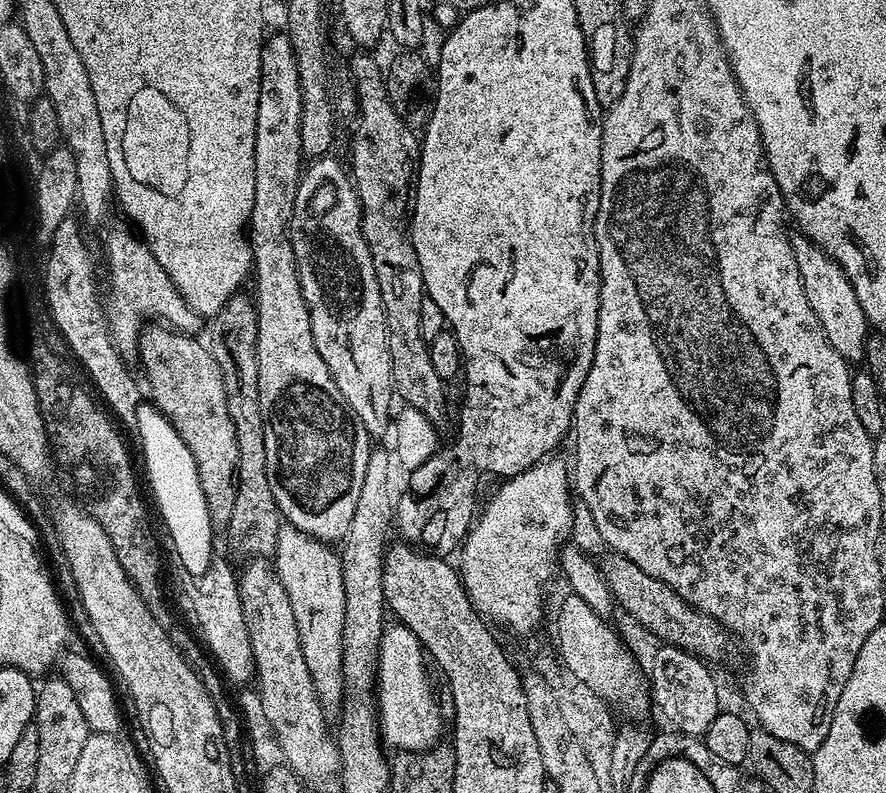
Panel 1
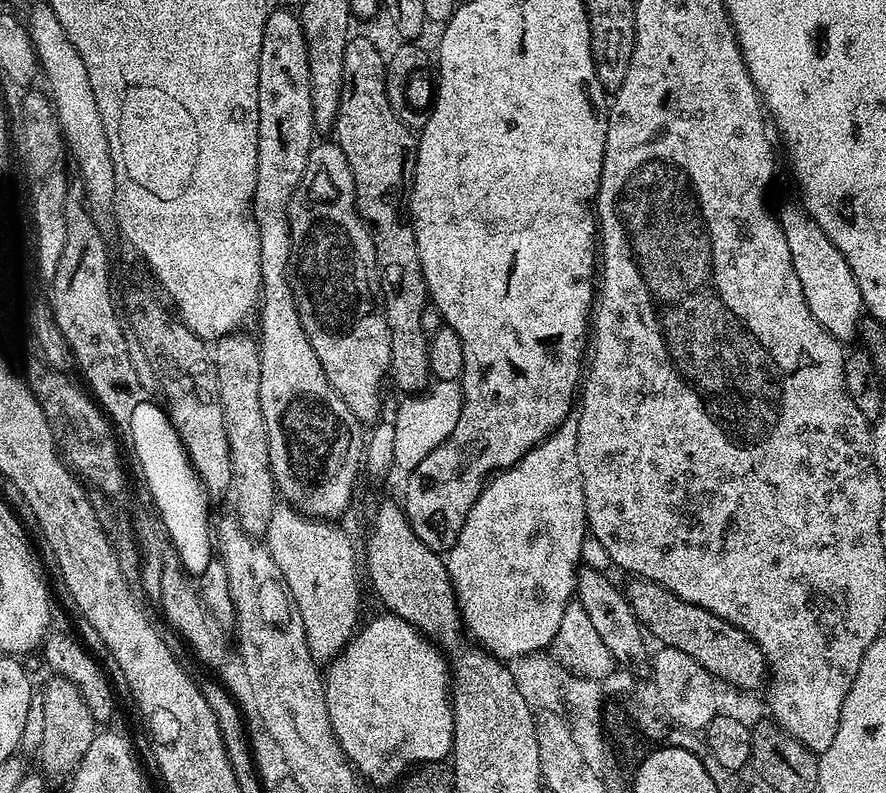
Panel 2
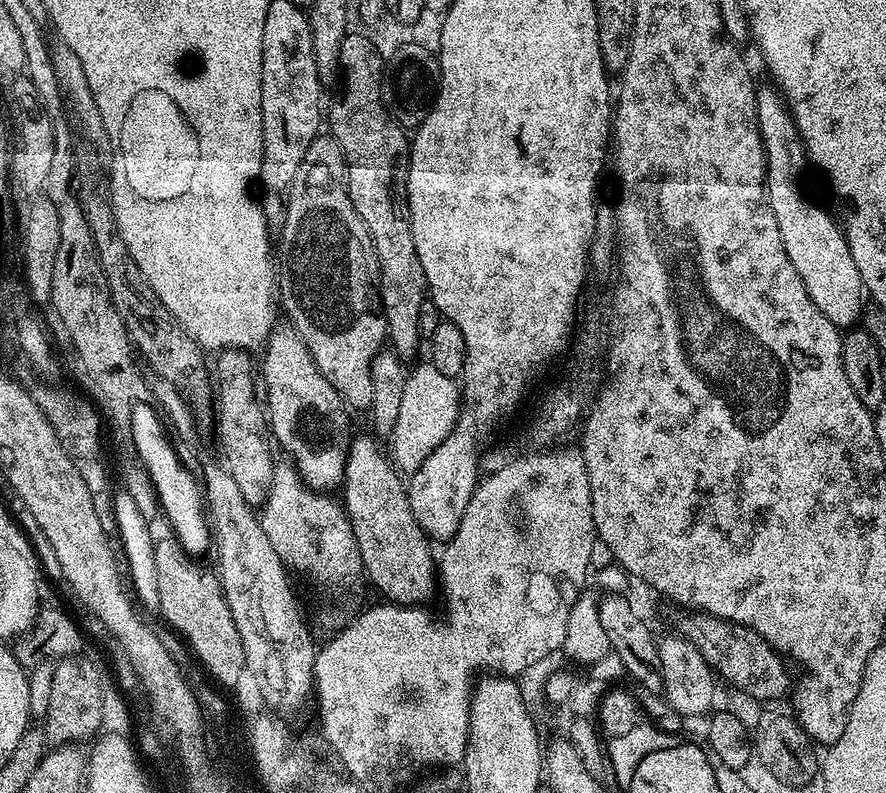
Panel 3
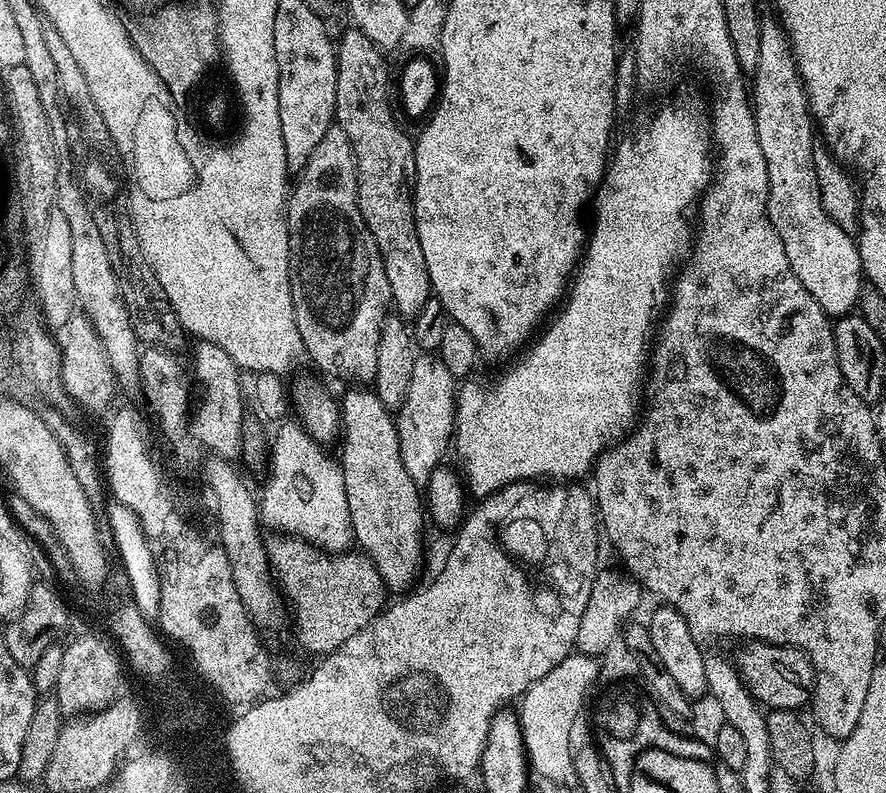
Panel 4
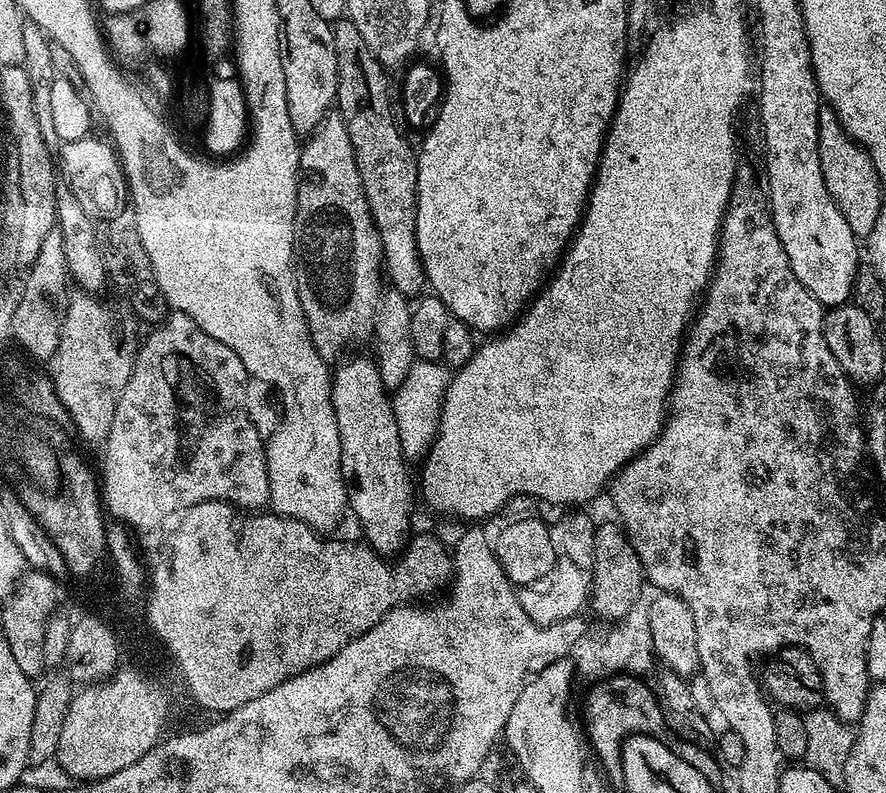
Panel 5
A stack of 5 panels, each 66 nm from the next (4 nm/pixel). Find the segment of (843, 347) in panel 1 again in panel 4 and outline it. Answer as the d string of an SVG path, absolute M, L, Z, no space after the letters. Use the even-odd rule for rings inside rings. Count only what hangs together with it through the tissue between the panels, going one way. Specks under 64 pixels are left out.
M767 14L760 17L761 41L759 43L759 59L758 68L755 73L750 76L750 99L754 109L754 122L758 130L758 143L762 145L762 155L766 157L766 174L768 175L768 217L774 226L774 230L782 238L782 246L786 250L786 258L790 258L790 266L794 270L794 274L798 274L798 282L802 282L802 286L806 286L806 290L810 290L810 294L814 298L814 302L818 302L818 306L822 306L822 310L830 318L839 318L847 316L859 305L860 290L862 287L862 277L864 276L864 268L860 265L860 250L854 236L841 229L834 222L833 218L826 214L823 209L823 202L819 194L818 180L814 174L813 151L814 144L817 140L818 132L814 127L812 119L812 110L808 107L808 95L804 89L804 83L800 77L800 71L796 69L796 59L792 53L792 46L788 42L788 37L777 17Z

